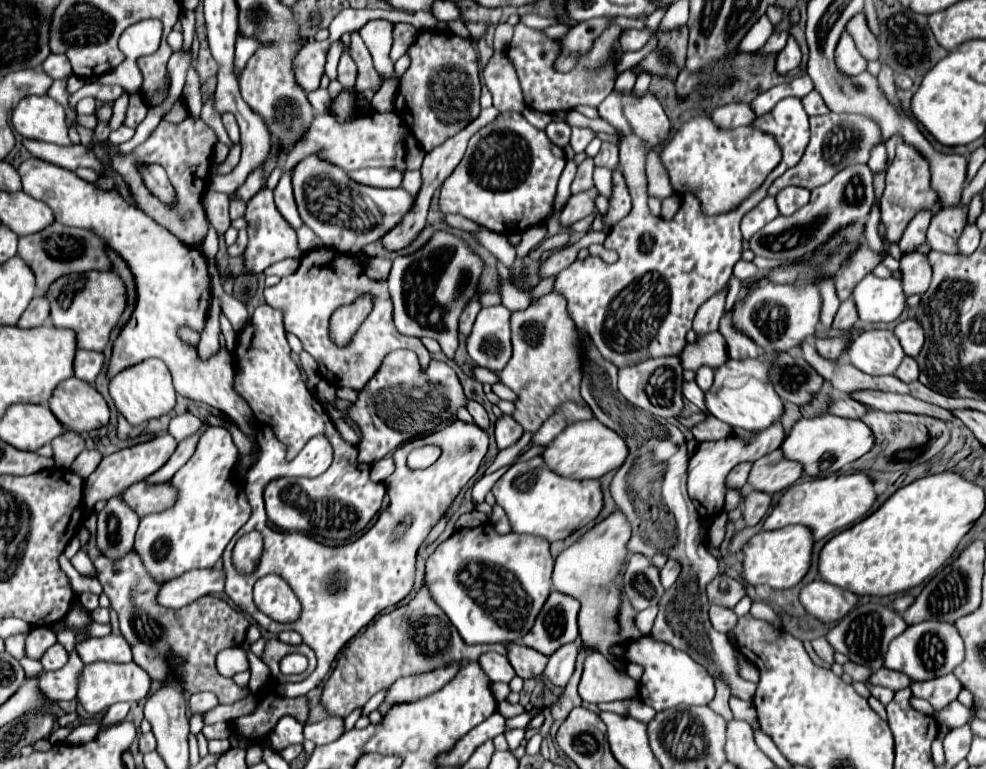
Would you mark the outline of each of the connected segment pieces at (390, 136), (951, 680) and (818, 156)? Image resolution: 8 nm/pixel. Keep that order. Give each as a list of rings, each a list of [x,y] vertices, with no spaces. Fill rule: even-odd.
[[[394,112],[368,114],[368,116],[354,118],[352,122],[346,122],[346,124],[334,122],[330,114],[316,116],[314,126],[310,128],[310,134],[306,134],[306,138],[302,138],[302,142],[298,142],[294,150],[290,150],[290,158],[286,158],[284,162],[284,170],[290,172],[302,158],[320,150],[322,158],[334,162],[336,166],[342,166],[346,172],[370,167],[396,168],[404,172],[406,170],[404,140],[402,140],[404,130],[406,126],[402,126],[402,120]]]
[[[946,674],[940,678],[934,678],[930,682],[912,682],[910,690],[916,698],[924,698],[928,700],[934,710],[944,708],[946,704],[950,704],[952,700],[956,700],[958,692],[962,690],[962,684],[958,682],[958,678],[954,674]]]
[[[824,114],[824,116],[812,116],[810,118],[810,142],[804,150],[804,156],[800,162],[792,168],[788,168],[780,178],[772,182],[768,188],[770,196],[776,196],[786,186],[802,186],[802,188],[816,188],[832,180],[832,176],[854,162],[868,162],[870,148],[878,142],[878,126],[870,122],[868,118],[858,118],[854,114]],[[832,132],[832,142],[830,142]]]

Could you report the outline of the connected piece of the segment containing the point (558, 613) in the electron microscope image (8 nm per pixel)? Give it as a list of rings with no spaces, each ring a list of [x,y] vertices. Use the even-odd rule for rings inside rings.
[[[556,590],[550,592],[550,596],[546,598],[540,614],[536,616],[534,626],[530,628],[530,632],[520,642],[528,648],[534,648],[534,650],[550,656],[554,650],[558,650],[558,646],[562,646],[566,642],[572,642],[578,636],[578,624],[576,624],[578,610],[580,610],[580,602],[574,600],[572,596],[556,592]]]

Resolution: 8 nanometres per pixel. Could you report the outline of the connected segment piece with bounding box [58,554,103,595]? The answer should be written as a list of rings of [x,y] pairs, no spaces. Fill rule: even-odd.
[[[61,554],[58,558],[61,569],[70,579],[73,589],[78,593],[95,593],[100,595],[103,592],[102,585],[97,578],[90,579],[85,576],[82,576],[77,570],[73,567],[70,560]]]

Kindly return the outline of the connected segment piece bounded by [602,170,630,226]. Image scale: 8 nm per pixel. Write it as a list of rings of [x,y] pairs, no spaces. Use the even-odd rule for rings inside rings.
[[[614,170],[612,174],[612,196],[608,200],[608,212],[602,216],[604,226],[612,226],[614,222],[622,220],[630,212],[630,196],[626,184],[622,180],[622,172]]]

